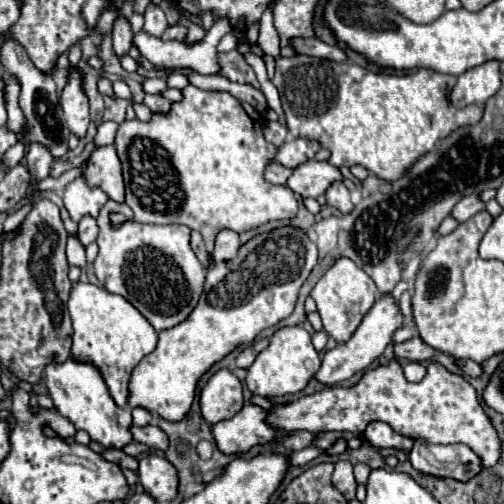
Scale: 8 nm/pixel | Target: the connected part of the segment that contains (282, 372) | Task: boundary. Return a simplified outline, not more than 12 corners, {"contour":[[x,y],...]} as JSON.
{"contour":[[302,326],[280,328],[248,368],[252,394],[302,392],[320,354]]}

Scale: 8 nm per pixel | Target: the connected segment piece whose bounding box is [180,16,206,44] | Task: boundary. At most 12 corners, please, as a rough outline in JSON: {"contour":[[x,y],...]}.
{"contour":[[180,18],[180,24],[188,28],[186,44],[202,40],[206,32],[202,26],[192,24],[188,18]]}

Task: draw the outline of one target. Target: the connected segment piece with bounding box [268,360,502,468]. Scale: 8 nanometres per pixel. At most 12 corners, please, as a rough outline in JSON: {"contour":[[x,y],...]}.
{"contour":[[400,362],[268,410],[282,432],[374,420],[412,440],[462,442],[494,466],[502,440],[464,376]]}

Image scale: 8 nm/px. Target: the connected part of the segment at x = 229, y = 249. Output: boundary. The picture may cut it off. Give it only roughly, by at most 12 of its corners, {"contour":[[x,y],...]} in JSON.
{"contour":[[232,230],[216,236],[214,262],[228,262],[240,250],[240,236]]}

